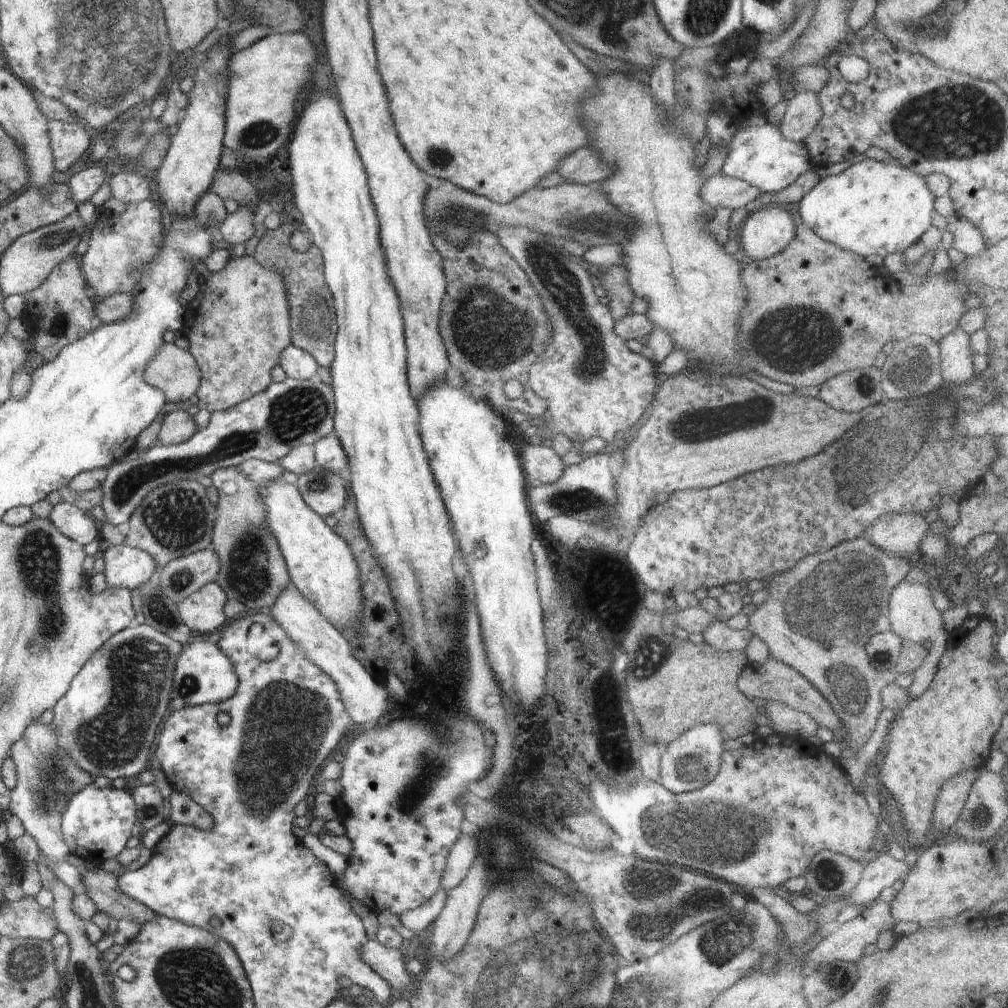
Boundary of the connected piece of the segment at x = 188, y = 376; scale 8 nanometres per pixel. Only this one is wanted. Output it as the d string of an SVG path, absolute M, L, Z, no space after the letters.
M162 343L144 372L145 380L163 392L167 402L184 402L197 394L201 372L184 343Z

